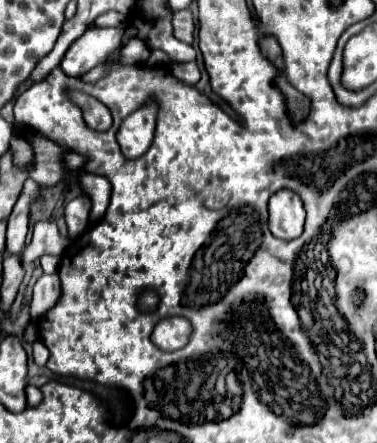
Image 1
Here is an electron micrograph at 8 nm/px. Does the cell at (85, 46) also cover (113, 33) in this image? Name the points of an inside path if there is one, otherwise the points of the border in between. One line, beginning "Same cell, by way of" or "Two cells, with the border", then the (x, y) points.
Same cell, by way of (99, 43)

